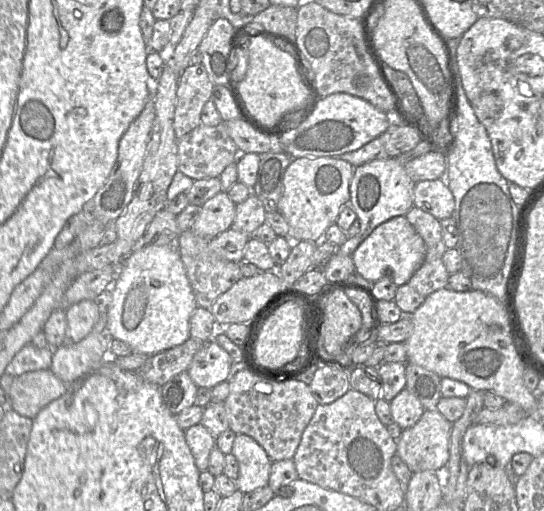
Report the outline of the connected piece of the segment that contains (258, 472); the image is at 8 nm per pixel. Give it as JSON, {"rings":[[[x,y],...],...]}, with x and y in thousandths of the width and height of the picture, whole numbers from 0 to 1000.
{"rings":[[[434,849],[425,888],[439,912],[436,957],[447,967],[493,951],[500,902],[480,871],[452,849]]]}

